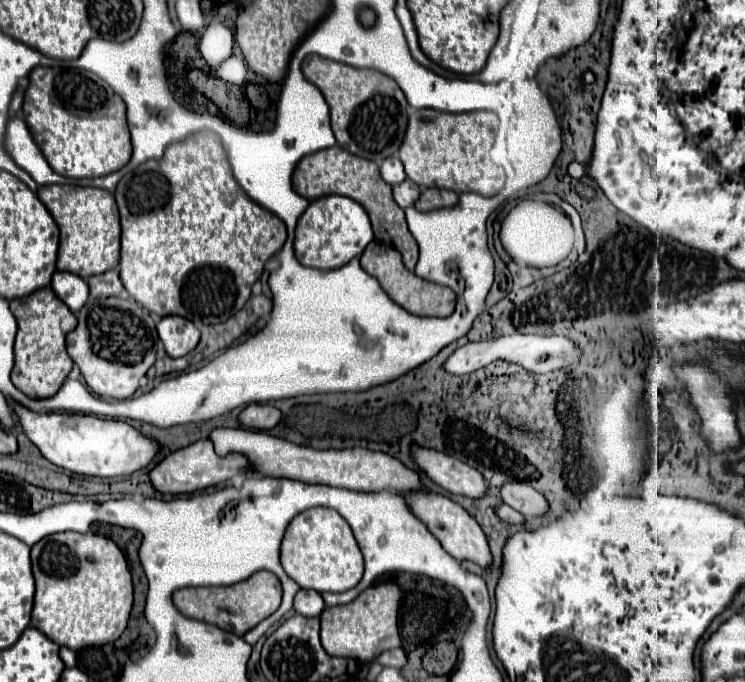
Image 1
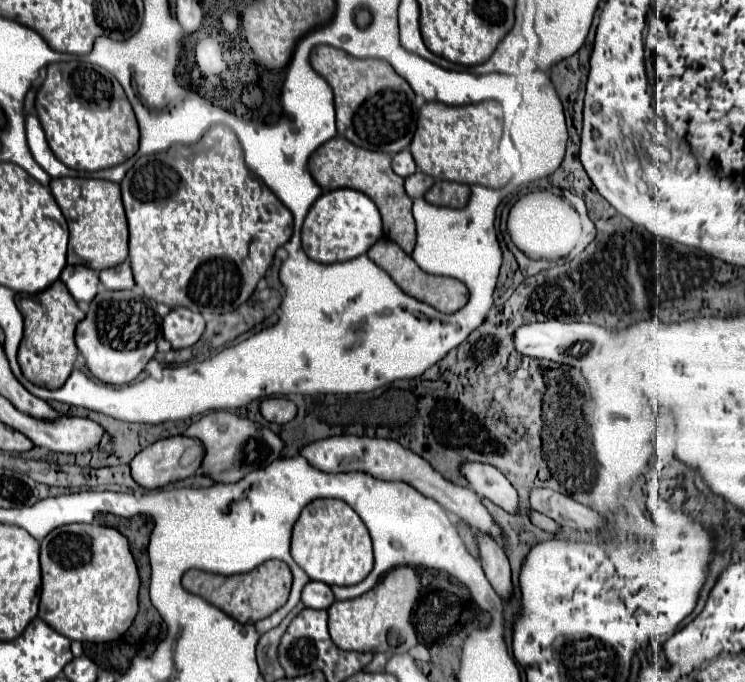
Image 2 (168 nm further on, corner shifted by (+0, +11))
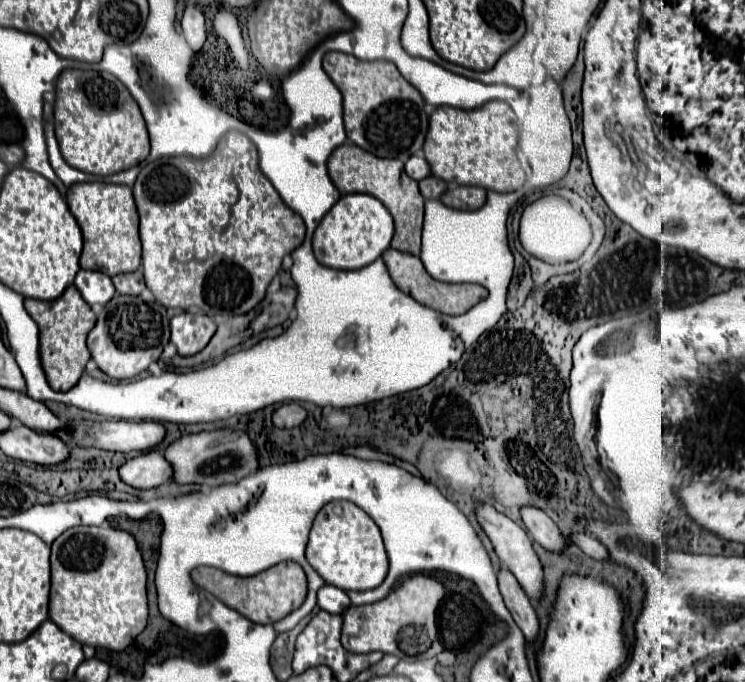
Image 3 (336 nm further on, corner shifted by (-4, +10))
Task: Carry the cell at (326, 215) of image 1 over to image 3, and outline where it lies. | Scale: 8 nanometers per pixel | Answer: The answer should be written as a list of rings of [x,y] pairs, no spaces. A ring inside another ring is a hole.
[[[350,193],[342,195],[340,201],[320,221],[312,247],[316,259],[334,269],[362,269],[376,261],[388,247],[394,235],[394,221],[388,209],[372,195]]]

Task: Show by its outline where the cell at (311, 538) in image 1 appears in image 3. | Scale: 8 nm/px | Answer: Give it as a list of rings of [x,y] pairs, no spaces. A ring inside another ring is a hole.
[[[334,501],[320,509],[306,547],[308,563],[328,583],[344,591],[376,589],[388,573],[388,557],[374,519],[350,501]]]

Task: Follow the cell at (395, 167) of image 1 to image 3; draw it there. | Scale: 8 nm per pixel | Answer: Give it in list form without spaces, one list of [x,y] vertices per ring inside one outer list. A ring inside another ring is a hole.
[[[414,155],[406,161],[406,173],[416,181],[422,181],[424,177],[430,177],[430,165],[422,155]]]

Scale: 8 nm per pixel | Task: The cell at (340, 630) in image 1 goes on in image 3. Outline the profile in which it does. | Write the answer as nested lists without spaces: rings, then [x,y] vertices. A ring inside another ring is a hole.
[[[412,575],[402,585],[398,585],[386,599],[372,603],[372,605],[362,605],[362,607],[352,605],[344,613],[342,645],[346,651],[352,651],[352,653],[382,651],[382,653],[396,655],[402,661],[436,657],[442,651],[442,641],[438,635],[438,627],[436,627],[436,611],[438,611],[438,605],[442,599],[444,599],[444,585],[442,583],[438,583],[436,579],[432,579],[428,575]]]

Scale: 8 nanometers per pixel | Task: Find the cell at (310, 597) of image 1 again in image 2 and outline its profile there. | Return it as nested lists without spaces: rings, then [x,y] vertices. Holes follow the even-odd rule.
[[[308,582],[302,590],[302,604],[308,608],[328,608],[334,600],[330,586],[324,582]]]

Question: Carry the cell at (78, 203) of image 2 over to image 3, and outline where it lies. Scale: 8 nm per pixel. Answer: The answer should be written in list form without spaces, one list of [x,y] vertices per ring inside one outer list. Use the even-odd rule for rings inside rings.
[[[76,183],[66,193],[68,207],[76,217],[82,237],[84,251],[80,255],[80,267],[102,271],[108,277],[120,273],[132,273],[140,267],[140,237],[138,237],[138,211],[130,187],[112,183]]]

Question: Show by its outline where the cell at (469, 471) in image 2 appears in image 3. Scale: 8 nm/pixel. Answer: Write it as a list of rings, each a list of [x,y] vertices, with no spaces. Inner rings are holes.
[[[522,507],[522,519],[526,523],[526,529],[532,541],[540,543],[546,551],[552,551],[552,553],[562,555],[566,551],[568,537],[562,535],[558,525],[544,511]]]

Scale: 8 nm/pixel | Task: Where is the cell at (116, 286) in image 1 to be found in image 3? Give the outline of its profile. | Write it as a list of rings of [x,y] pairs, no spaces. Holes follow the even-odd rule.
[[[142,271],[116,275],[112,281],[114,281],[116,291],[122,293],[122,295],[140,295],[140,293],[146,289],[146,283],[144,283],[144,275],[142,275]]]

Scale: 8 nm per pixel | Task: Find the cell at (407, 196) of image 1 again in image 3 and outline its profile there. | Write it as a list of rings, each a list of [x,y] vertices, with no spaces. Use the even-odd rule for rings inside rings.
[[[434,175],[420,181],[420,191],[422,191],[424,199],[438,199],[446,191],[446,187],[448,187],[448,183]]]

